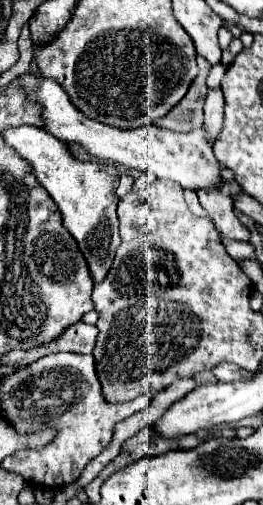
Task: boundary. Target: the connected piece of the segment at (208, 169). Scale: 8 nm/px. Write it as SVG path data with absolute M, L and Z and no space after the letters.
M22 75L18 77L28 93L28 99L40 101L44 107L44 123L46 131L54 137L62 139L64 143L76 143L82 149L86 149L90 155L96 155L98 159L116 161L126 167L134 167L138 171L152 171L156 177L164 177L170 181L180 183L184 189L200 191L200 189L218 189L220 193L228 195L230 199L236 199L242 191L236 183L230 183L222 177L220 163L216 161L212 147L206 138L204 127L192 131L192 133L174 133L168 129L158 129L152 125L138 127L138 129L118 129L108 127L106 123L96 123L94 119L88 119L82 115L68 99L66 91L54 81L46 77L34 77L34 75Z

